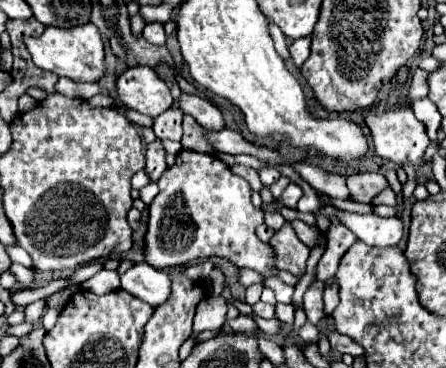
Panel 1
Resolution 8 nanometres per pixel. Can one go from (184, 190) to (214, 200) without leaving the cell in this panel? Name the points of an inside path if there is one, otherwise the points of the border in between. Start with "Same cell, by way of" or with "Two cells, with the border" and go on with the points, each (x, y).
Same cell, by way of (199, 188)

